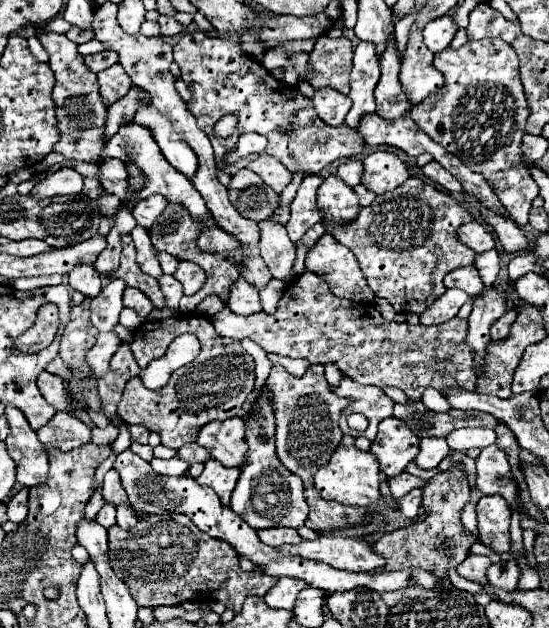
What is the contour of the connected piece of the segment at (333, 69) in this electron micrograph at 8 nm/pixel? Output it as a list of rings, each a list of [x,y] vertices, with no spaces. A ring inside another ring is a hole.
[[[321,36],[315,42],[313,52],[309,54],[309,82],[315,90],[325,86],[349,94],[349,72],[353,62],[353,46],[347,38],[329,38]],[[325,54],[329,54],[325,58]]]

